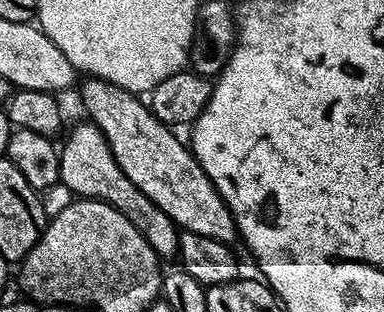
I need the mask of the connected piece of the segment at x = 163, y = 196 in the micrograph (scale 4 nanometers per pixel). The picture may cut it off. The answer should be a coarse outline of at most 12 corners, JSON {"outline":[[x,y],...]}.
{"outline":[[90,76],[85,117],[179,231],[238,226],[194,151],[139,95]]}

